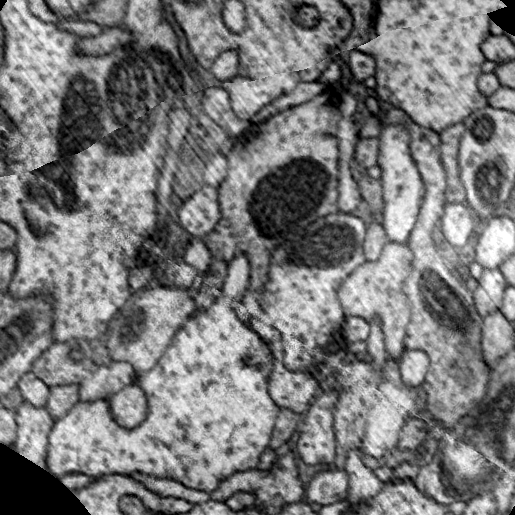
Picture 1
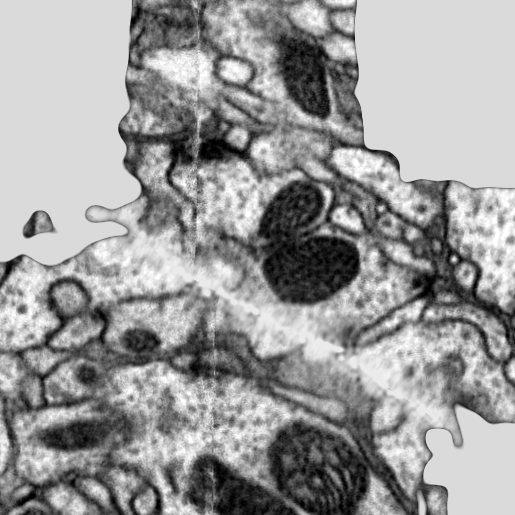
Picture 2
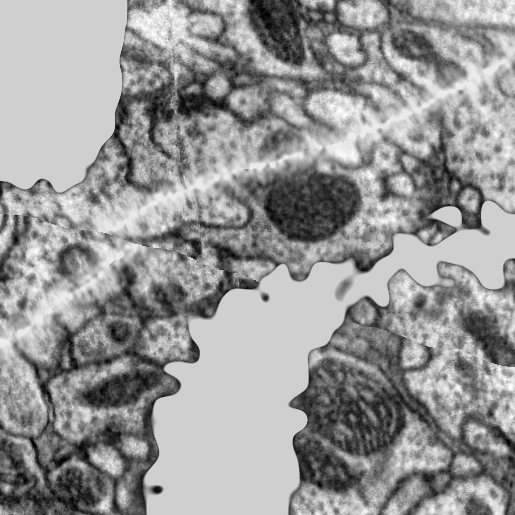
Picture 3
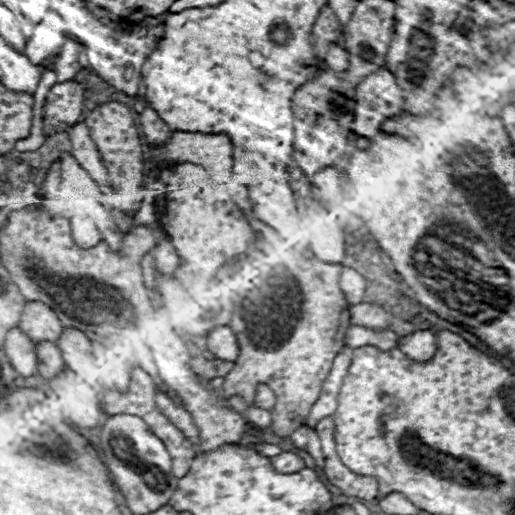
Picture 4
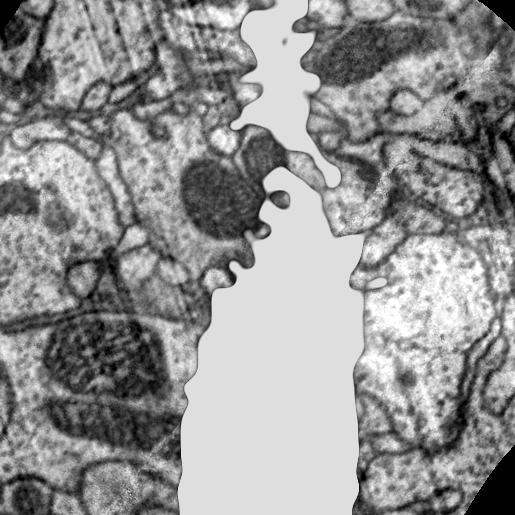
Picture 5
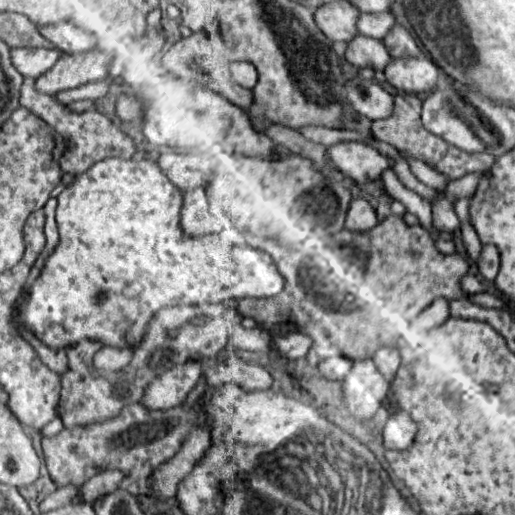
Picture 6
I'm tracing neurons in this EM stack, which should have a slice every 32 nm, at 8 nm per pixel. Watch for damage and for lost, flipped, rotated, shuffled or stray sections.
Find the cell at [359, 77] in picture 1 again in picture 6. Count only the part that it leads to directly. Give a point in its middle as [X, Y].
[488, 264]

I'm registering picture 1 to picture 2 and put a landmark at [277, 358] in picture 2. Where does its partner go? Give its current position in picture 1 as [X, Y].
[189, 199]

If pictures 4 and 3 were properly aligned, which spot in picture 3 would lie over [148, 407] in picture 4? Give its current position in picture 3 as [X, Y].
[379, 77]

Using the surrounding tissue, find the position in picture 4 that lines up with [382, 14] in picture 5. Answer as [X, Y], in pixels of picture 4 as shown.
[39, 310]

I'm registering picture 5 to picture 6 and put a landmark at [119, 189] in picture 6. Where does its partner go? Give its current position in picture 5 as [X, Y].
[451, 271]

